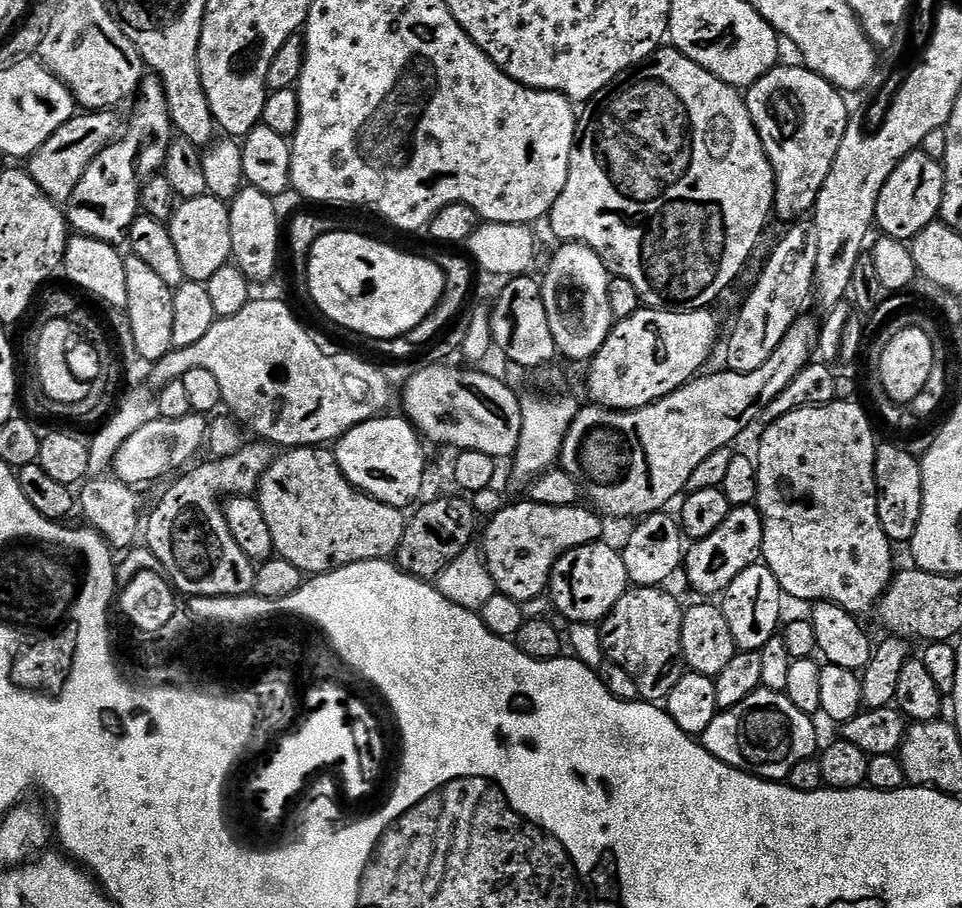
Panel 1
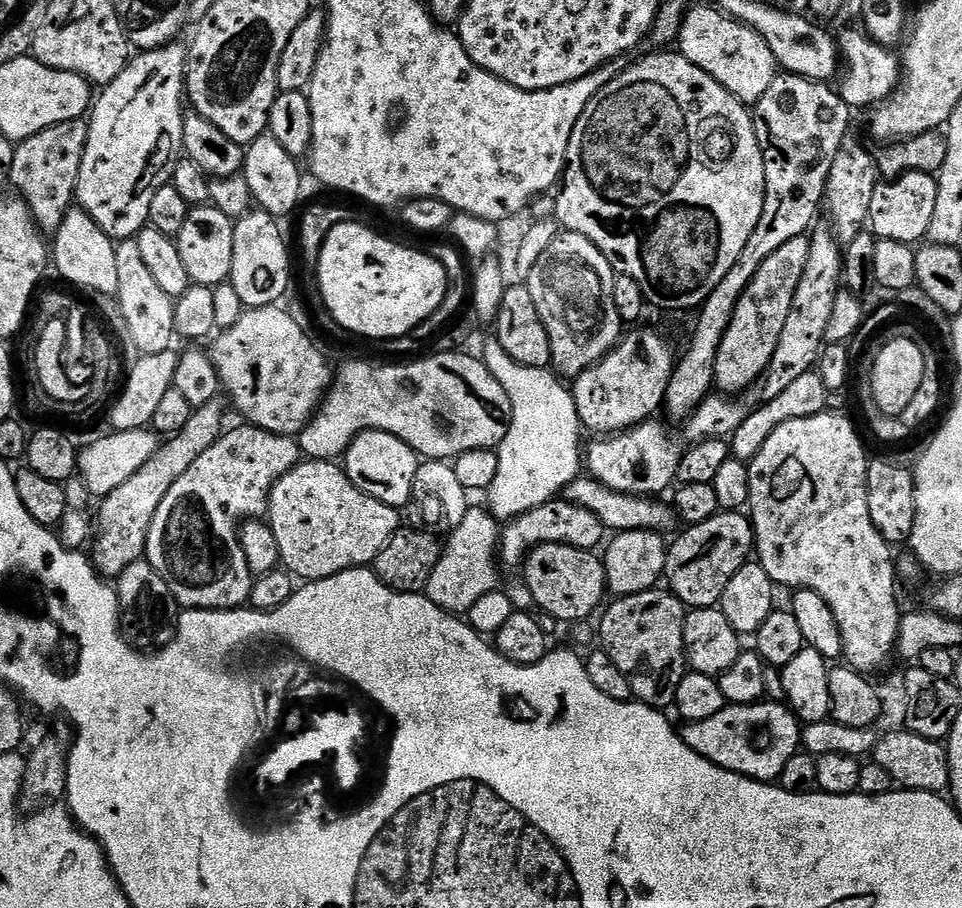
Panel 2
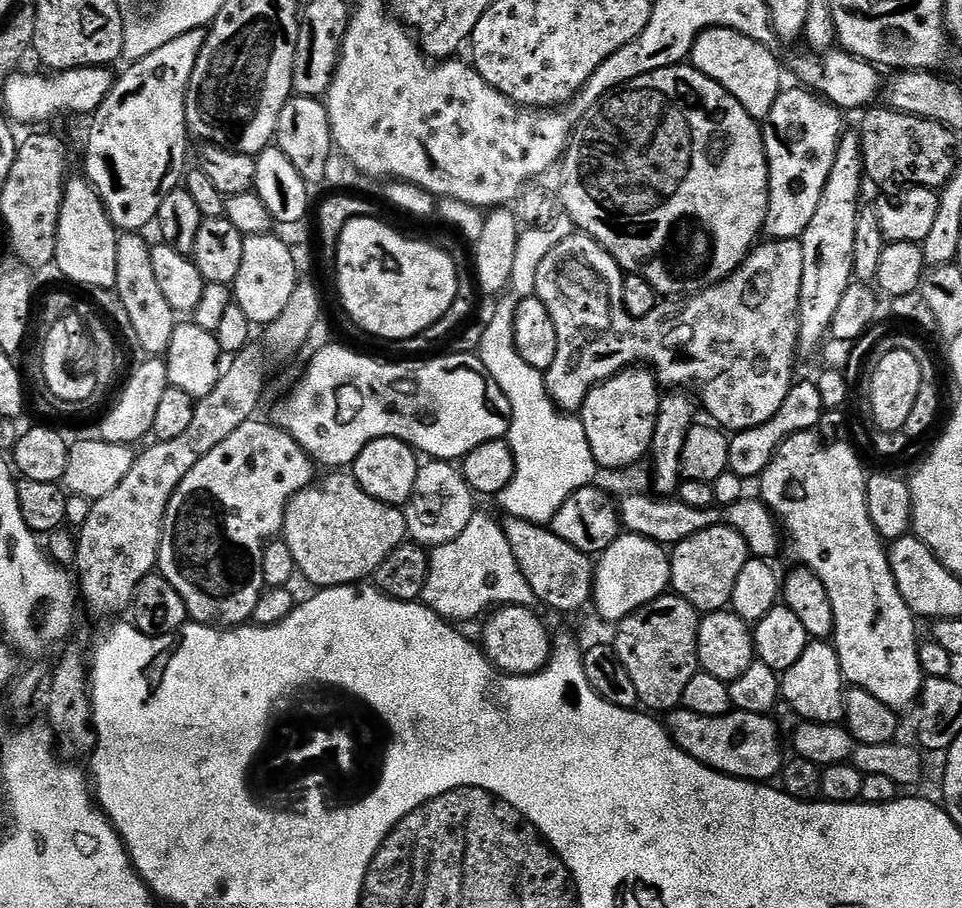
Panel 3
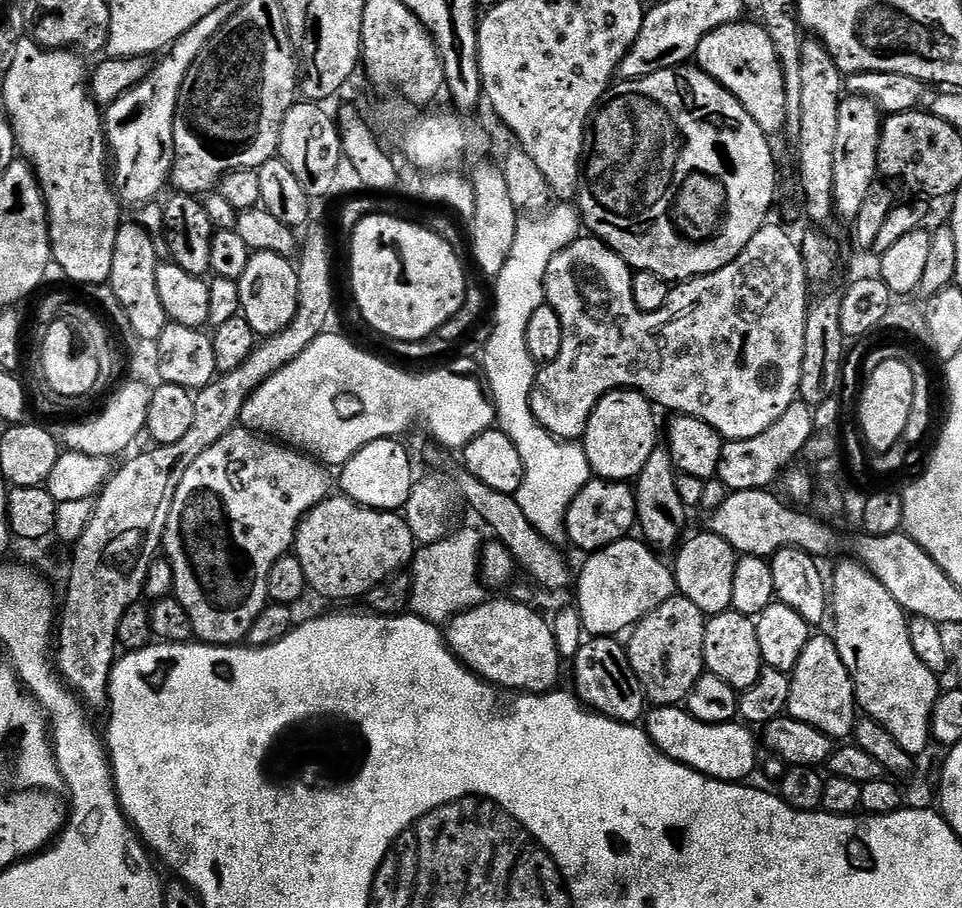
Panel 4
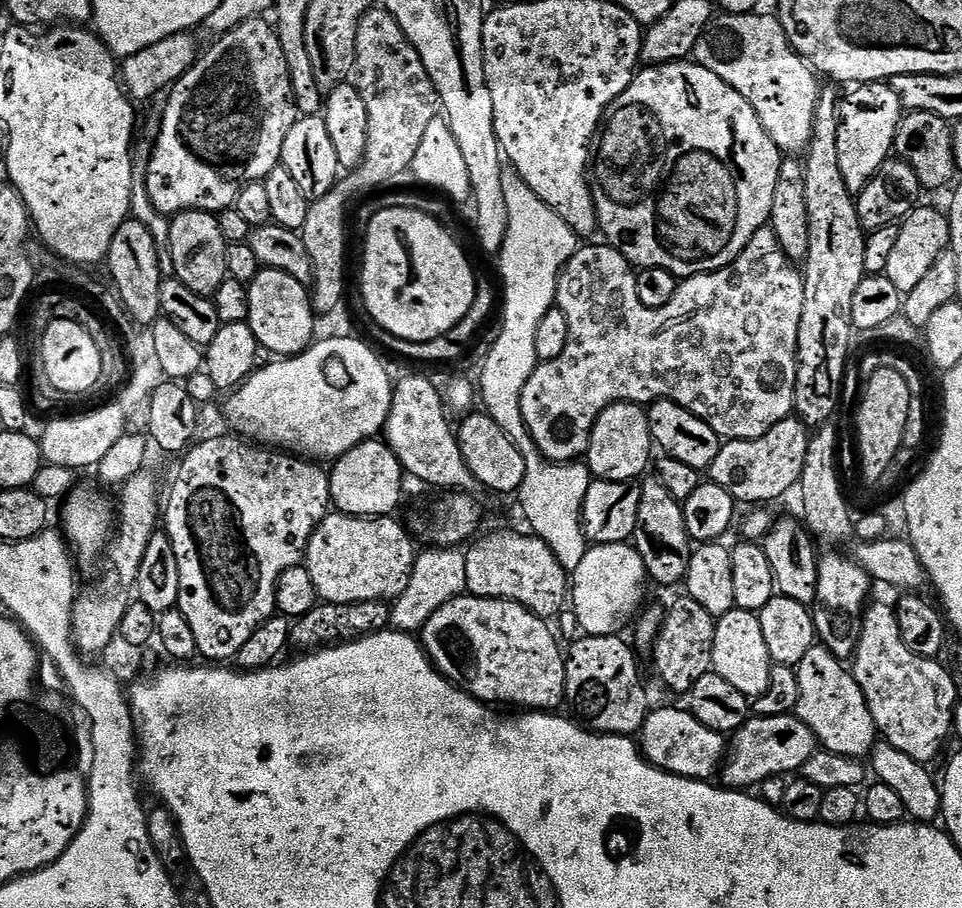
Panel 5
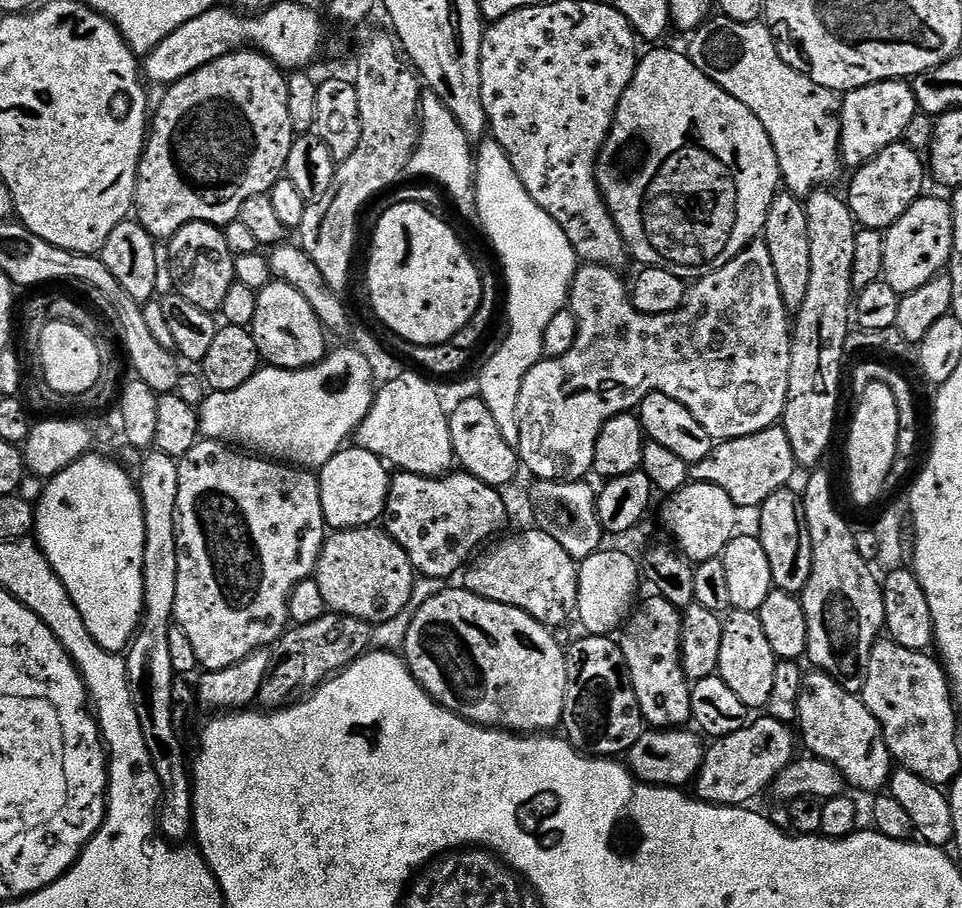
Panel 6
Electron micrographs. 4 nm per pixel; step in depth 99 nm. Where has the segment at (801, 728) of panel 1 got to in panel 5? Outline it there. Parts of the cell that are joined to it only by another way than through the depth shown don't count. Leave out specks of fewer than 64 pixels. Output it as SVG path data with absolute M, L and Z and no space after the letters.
M660 708L649 711L638 733L638 747L648 763L664 772L693 780L707 781L715 771L719 771L727 745L721 733L702 725L684 708Z

